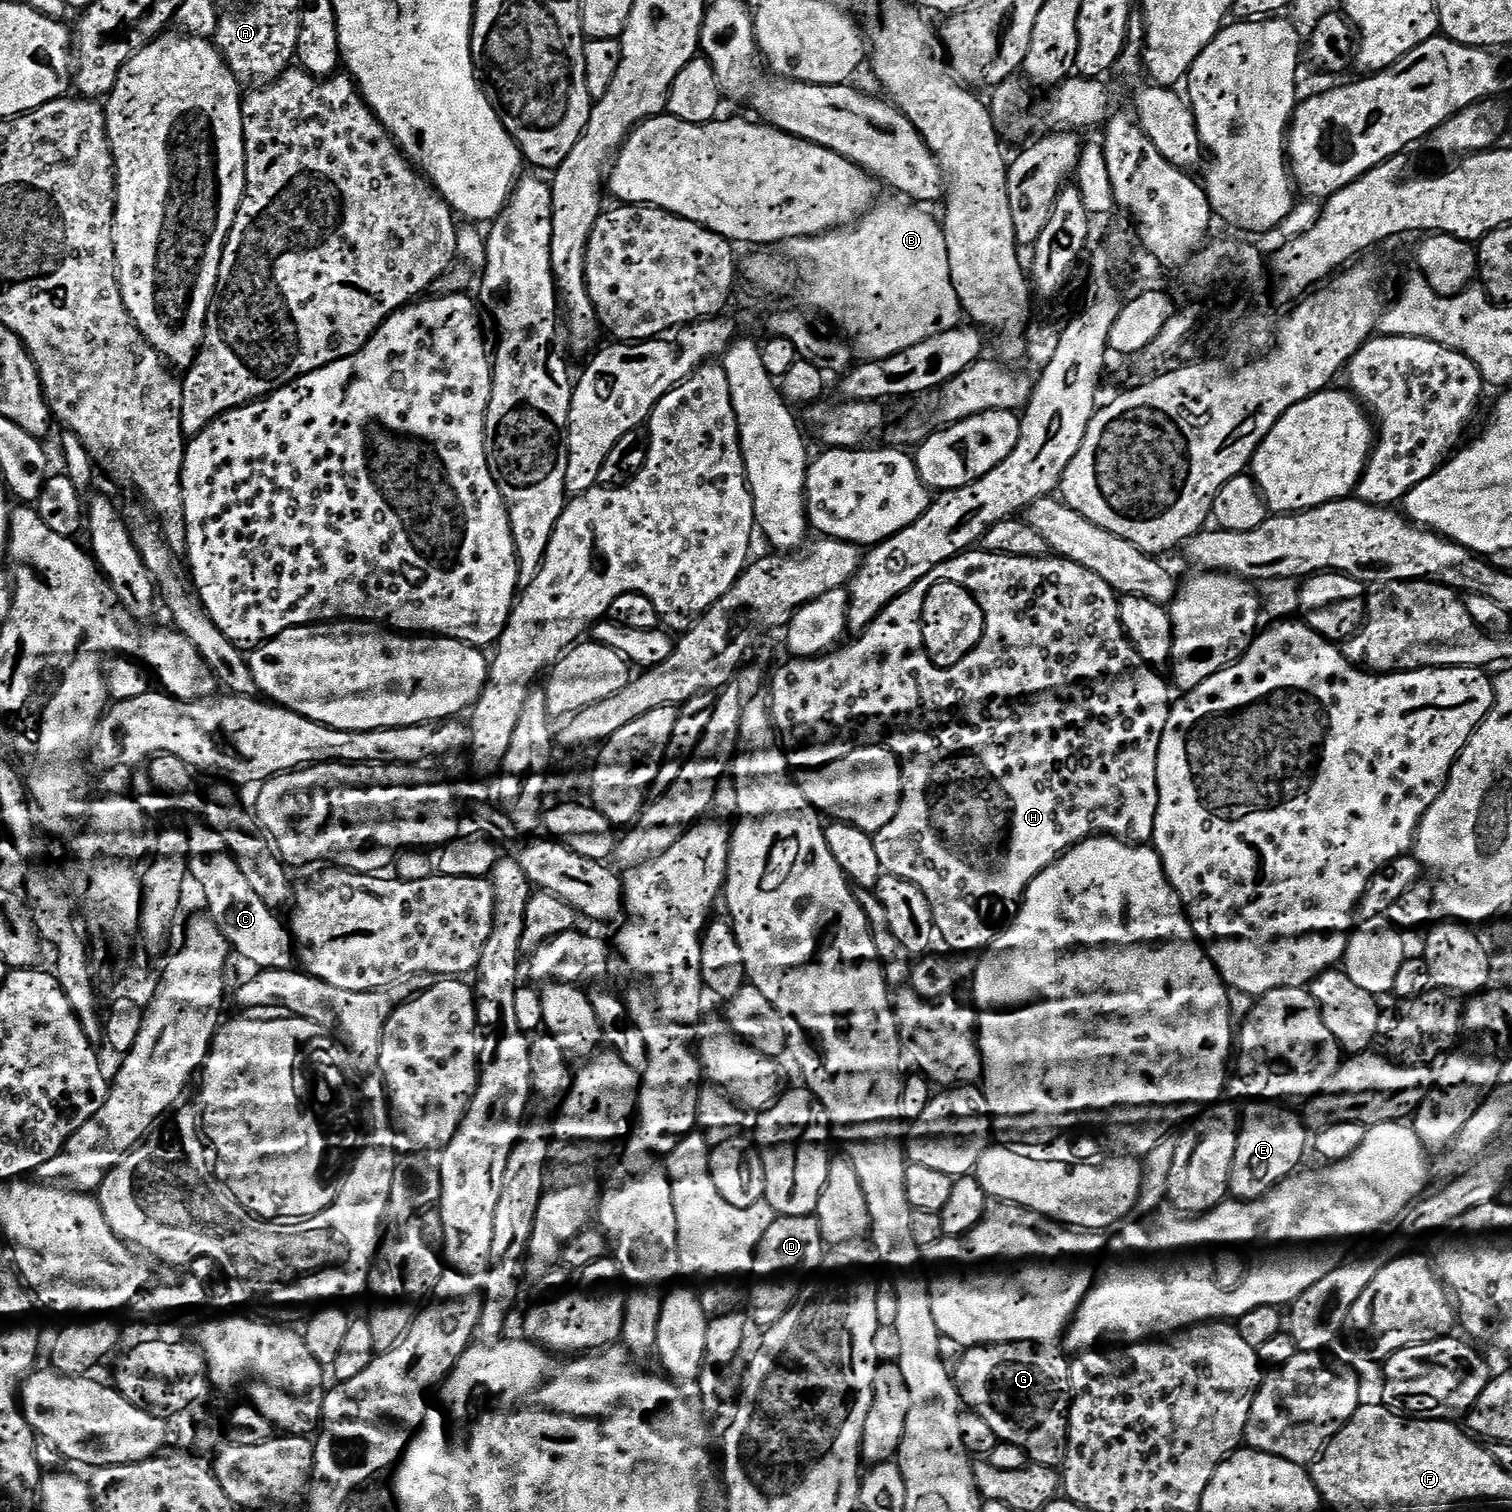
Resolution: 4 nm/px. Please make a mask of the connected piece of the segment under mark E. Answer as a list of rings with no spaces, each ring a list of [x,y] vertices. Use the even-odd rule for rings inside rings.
[[[1263,1098],[1257,1099],[1255,1102],[1252,1102],[1252,1105],[1247,1109],[1243,1109],[1241,1118],[1240,1118],[1240,1133],[1238,1134],[1238,1150],[1234,1150],[1234,1166],[1230,1170],[1230,1182],[1228,1183],[1229,1193],[1235,1199],[1238,1200],[1256,1200],[1259,1196],[1264,1196],[1265,1193],[1269,1192],[1273,1186],[1276,1184],[1281,1184],[1285,1178],[1293,1175],[1301,1167],[1300,1163],[1304,1160],[1304,1155],[1307,1152],[1310,1152],[1310,1132],[1308,1136],[1308,1128],[1304,1125],[1304,1120],[1295,1112],[1292,1108],[1287,1108],[1287,1103],[1284,1102],[1273,1102],[1271,1100],[1265,1100]]]

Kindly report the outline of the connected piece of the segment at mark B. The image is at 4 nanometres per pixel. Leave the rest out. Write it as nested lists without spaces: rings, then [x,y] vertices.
[[[896,200],[877,203],[851,226],[841,226],[820,236],[799,236],[786,244],[787,255],[793,261],[808,263],[808,273],[804,276],[807,307],[833,316],[844,327],[845,337],[856,336],[854,348],[864,360],[890,358],[910,346],[918,346],[918,342],[926,342],[934,334],[954,330],[962,324],[960,299],[950,276],[950,254],[941,221],[923,212],[920,209],[923,207]]]

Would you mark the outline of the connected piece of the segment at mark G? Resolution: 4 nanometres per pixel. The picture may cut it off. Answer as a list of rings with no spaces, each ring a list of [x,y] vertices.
[[[1018,1340],[969,1348],[954,1364],[961,1401],[994,1430],[997,1441],[1018,1446],[1037,1464],[1056,1466],[1068,1448],[1068,1411],[1072,1409],[1072,1365],[1063,1347]]]

